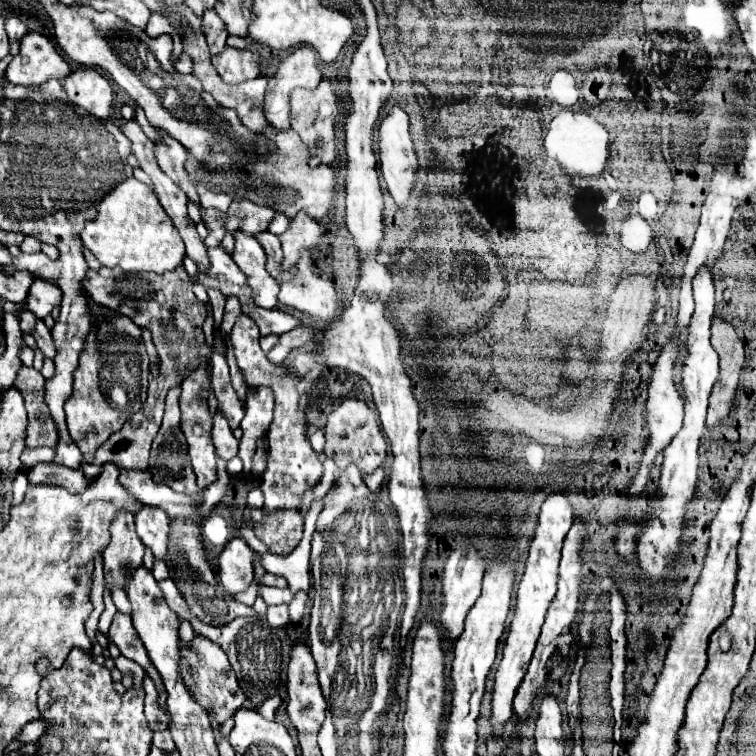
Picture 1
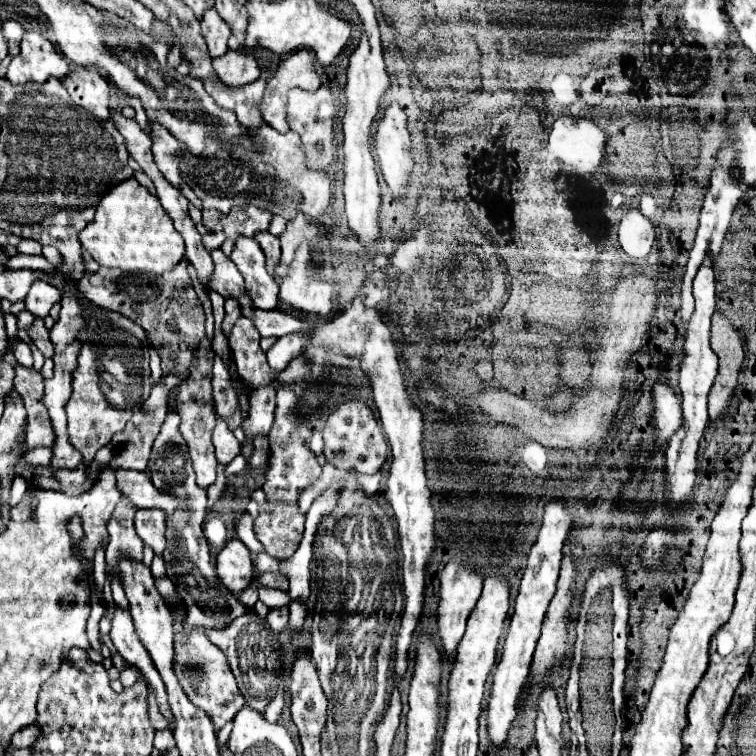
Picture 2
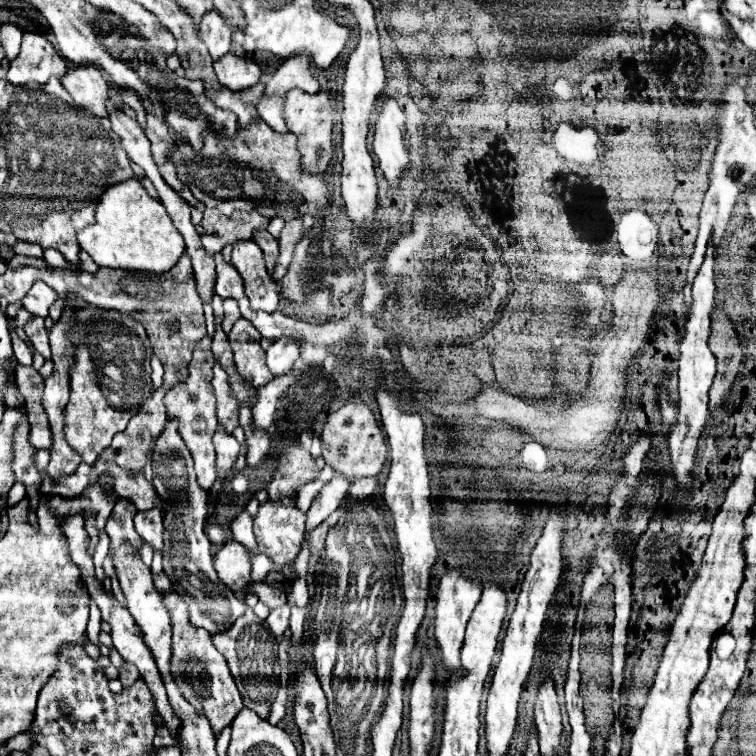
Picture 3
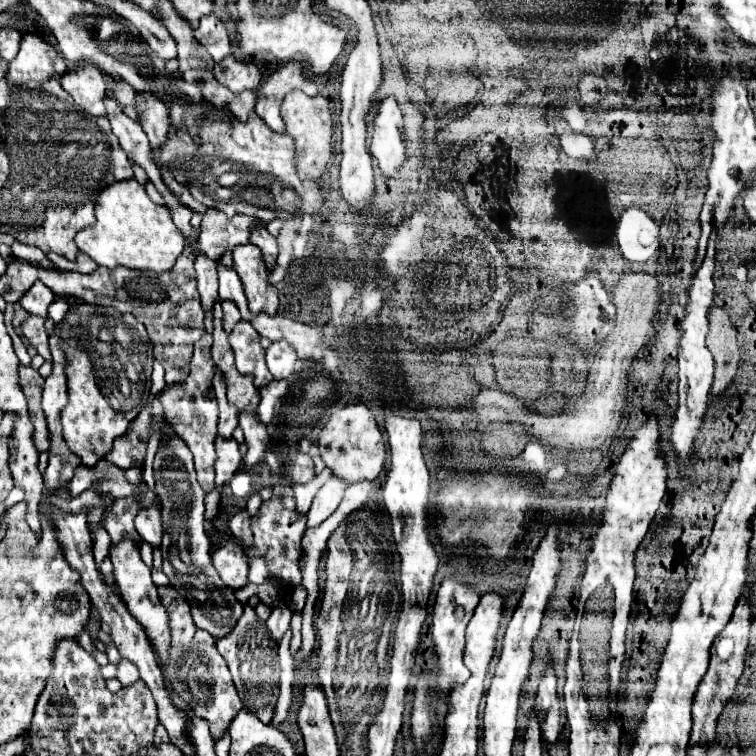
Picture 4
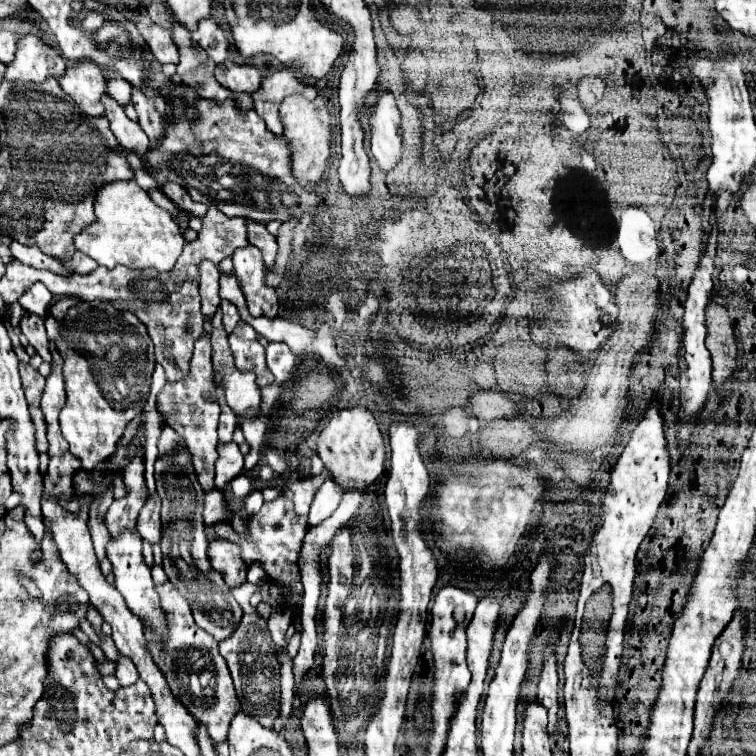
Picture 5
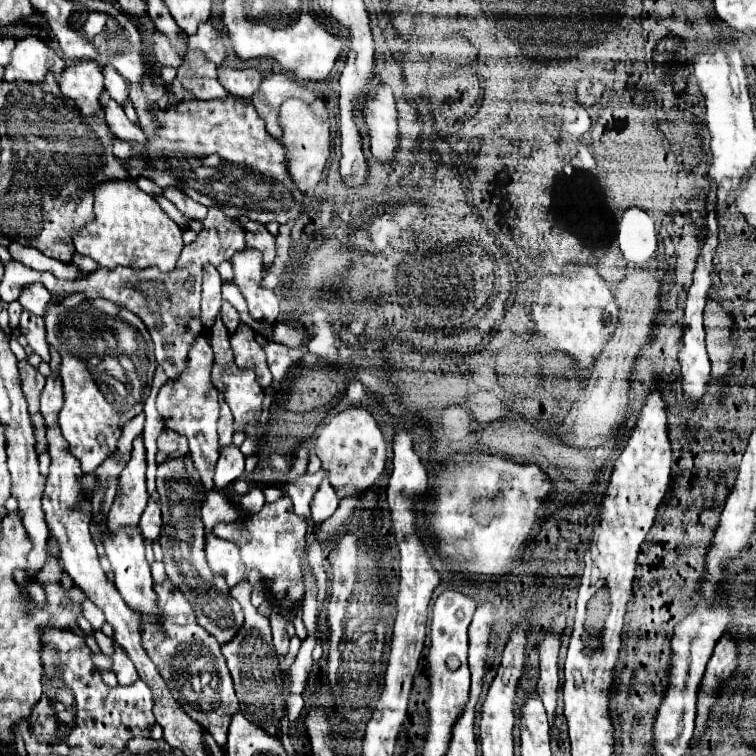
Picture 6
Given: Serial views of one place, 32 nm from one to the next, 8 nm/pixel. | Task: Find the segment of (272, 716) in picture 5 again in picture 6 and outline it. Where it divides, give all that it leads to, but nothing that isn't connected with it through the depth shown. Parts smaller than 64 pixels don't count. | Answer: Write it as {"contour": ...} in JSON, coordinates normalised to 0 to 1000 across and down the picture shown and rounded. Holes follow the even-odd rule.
{"contour":[[[336,802],[325,804],[325,817],[315,839],[294,852],[294,868],[302,876],[310,910],[317,926],[317,939],[328,952],[344,955],[347,963],[365,971],[365,955],[376,947],[376,923],[373,923],[373,907],[368,907],[368,897],[362,889],[360,873],[365,873],[365,857],[360,852],[357,825],[354,817],[347,815]]]}

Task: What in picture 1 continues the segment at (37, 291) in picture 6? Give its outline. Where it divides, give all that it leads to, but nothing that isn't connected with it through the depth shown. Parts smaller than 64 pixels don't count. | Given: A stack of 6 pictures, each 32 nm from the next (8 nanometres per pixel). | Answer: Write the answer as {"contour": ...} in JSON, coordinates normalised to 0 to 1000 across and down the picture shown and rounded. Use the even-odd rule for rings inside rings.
{"contour":[[[45,370],[37,386],[34,407],[48,418],[48,421],[61,421],[74,405],[82,399],[82,384],[66,373]]]}

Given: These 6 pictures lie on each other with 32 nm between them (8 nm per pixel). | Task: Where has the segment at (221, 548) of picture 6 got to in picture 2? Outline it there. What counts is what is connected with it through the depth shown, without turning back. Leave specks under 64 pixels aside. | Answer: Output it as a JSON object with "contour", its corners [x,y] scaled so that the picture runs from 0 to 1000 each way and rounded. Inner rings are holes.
{"contour":[[[302,714],[294,730],[286,735],[286,757],[291,770],[307,786],[317,786],[336,767],[333,733],[317,714]]]}

